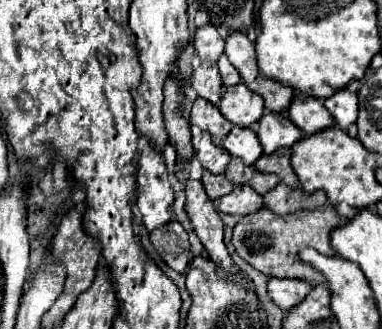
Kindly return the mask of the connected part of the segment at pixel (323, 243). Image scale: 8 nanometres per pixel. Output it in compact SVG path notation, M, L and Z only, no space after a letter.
M324 205L314 211L298 211L288 217L276 215L270 209L260 209L260 211L240 219L240 223L234 227L232 243L244 261L248 261L254 269L262 271L268 277L302 279L302 281L308 281L308 283L312 281L314 285L320 285L320 283L326 283L322 273L318 273L318 269L306 265L306 263L302 263L298 253L306 247L314 247L322 255L336 255L330 245L330 233L332 233L332 229L344 225L346 221L348 219L340 217L336 213L336 209L330 205Z

